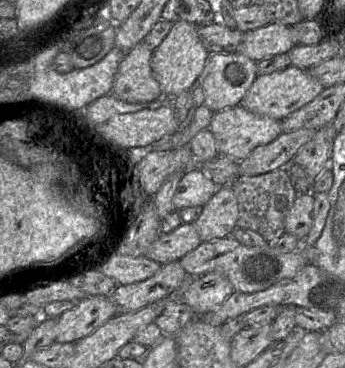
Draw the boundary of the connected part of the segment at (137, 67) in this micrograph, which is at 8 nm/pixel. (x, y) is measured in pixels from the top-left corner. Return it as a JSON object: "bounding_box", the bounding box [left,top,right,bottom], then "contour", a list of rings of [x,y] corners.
{"bounding_box":[111,41,164,103],"contour":[[[143,41],[125,53],[111,94],[128,103],[147,103],[164,97],[151,69],[153,50]]]}

